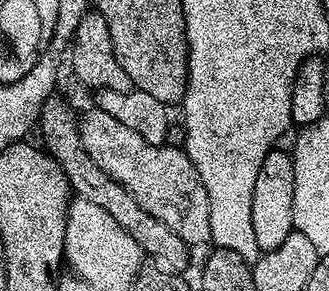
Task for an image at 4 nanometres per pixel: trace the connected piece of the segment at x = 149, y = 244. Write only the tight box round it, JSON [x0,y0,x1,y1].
[37,94,188,274]

